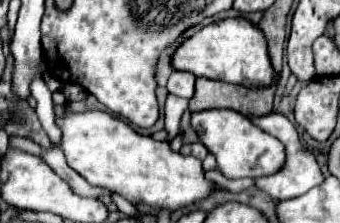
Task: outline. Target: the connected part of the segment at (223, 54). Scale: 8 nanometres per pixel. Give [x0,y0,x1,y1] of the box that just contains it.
[171,18,275,88]

